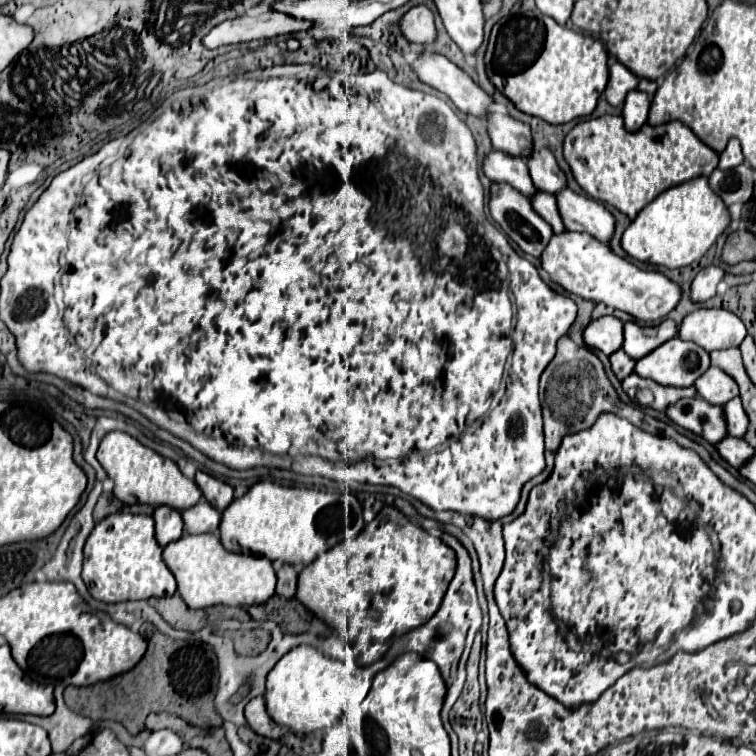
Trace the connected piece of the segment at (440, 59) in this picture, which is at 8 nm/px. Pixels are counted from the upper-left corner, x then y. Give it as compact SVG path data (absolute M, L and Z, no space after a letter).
M418 54L412 62L412 70L420 82L446 94L454 106L466 114L482 118L492 104L492 98L476 82L472 82L466 72L442 54Z

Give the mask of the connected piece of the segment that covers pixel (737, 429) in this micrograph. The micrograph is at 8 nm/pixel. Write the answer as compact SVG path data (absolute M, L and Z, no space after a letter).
M740 398L730 400L722 408L724 408L724 420L728 424L728 434L732 434L736 438L742 438L746 428L748 428L748 416L746 416L746 412L742 408Z

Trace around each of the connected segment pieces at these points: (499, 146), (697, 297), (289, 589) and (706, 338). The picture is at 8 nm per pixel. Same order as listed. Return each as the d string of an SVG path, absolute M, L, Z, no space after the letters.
M488 112L484 120L490 142L496 150L510 152L512 156L522 156L522 158L524 152L530 152L528 146L532 146L532 136L528 124L496 112Z
M706 266L702 268L696 278L692 280L690 284L690 300L694 304L700 304L700 302L706 302L710 300L714 294L716 294L716 284L724 278L724 272L722 268L718 266Z
M284 564L278 572L278 584L276 584L276 594L282 598L294 598L296 594L296 574L290 564Z
M698 308L684 318L678 336L710 352L740 346L746 336L746 326L736 314L728 310Z

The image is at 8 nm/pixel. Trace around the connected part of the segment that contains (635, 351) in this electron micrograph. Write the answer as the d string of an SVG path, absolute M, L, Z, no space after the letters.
M670 318L662 320L656 326L640 326L636 322L626 322L624 324L624 344L622 344L622 350L632 360L640 360L642 356L652 352L654 348L658 348L666 340L674 338L676 332L678 332L678 328L676 328L676 324Z

